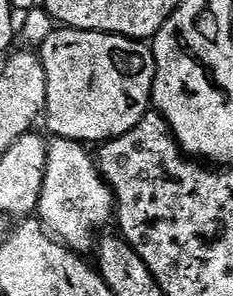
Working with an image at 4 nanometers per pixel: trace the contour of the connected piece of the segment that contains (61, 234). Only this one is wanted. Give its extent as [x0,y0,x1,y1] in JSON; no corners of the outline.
[37,137,115,256]

